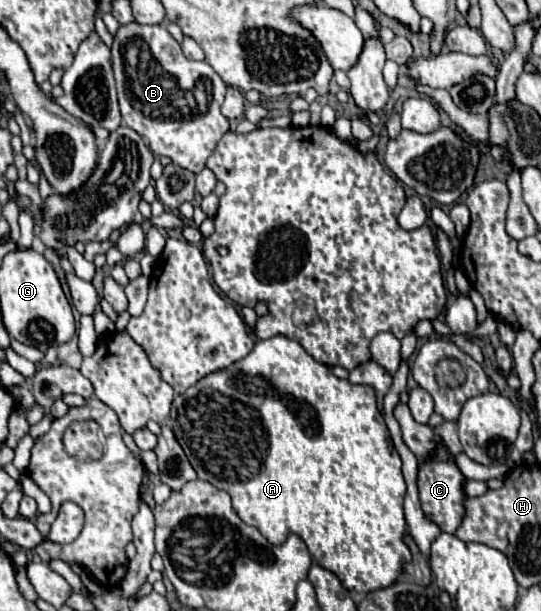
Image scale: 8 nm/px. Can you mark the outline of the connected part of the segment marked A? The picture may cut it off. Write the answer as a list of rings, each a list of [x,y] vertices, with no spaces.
[[[275,334],[267,340],[257,340],[253,350],[245,358],[233,362],[229,368],[203,376],[187,392],[175,396],[169,424],[175,432],[175,438],[183,446],[187,458],[191,460],[191,466],[195,468],[199,480],[205,480],[213,484],[215,488],[225,490],[233,500],[233,508],[239,514],[239,518],[245,524],[255,526],[271,544],[279,546],[287,540],[289,534],[297,534],[307,544],[313,560],[325,570],[333,572],[341,580],[343,588],[347,588],[349,592],[369,594],[373,590],[391,586],[403,574],[403,564],[411,560],[411,552],[407,552],[407,546],[403,544],[403,532],[407,530],[405,516],[403,516],[405,480],[401,474],[401,458],[389,440],[385,420],[381,412],[377,410],[375,392],[371,392],[371,388],[357,386],[357,384],[351,384],[349,380],[341,380],[333,376],[331,368],[313,360],[295,340],[289,340],[283,334]]]

